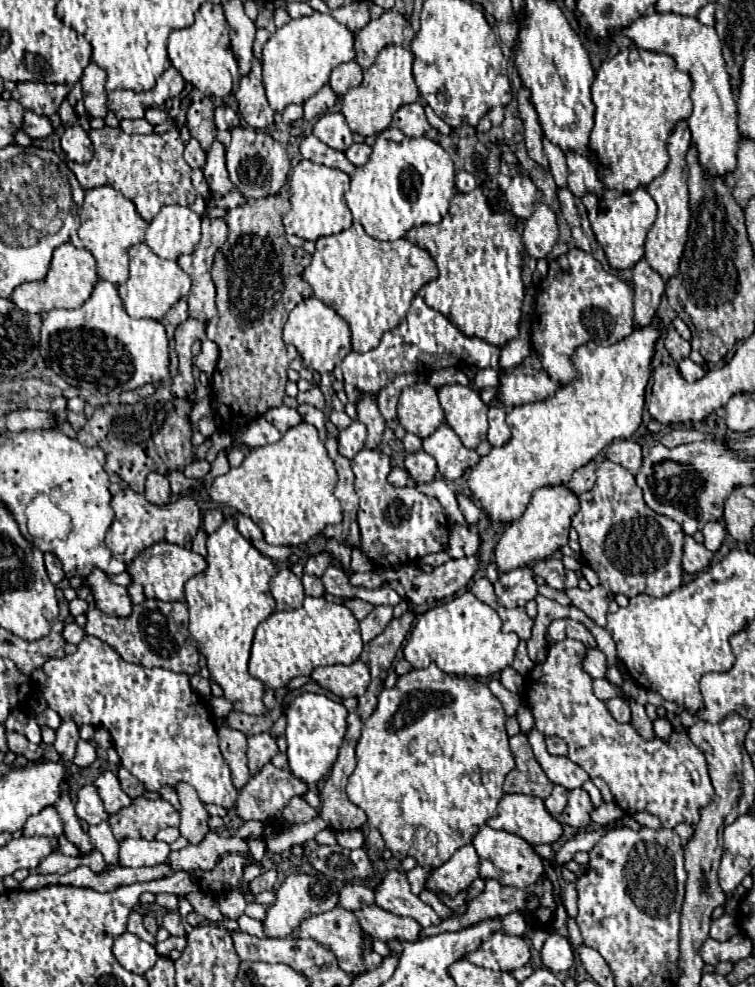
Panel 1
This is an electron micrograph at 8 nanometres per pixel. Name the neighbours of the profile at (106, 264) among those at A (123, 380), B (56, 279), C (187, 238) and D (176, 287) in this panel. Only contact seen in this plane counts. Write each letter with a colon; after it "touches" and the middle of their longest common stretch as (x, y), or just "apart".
A: touches (108, 281)
B: touches (91, 254)
C: touches (144, 232)
D: touches (128, 261)

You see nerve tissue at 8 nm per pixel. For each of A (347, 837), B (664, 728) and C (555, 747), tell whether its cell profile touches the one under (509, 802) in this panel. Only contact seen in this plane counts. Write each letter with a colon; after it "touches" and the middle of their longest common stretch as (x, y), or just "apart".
A: apart
B: apart
C: apart

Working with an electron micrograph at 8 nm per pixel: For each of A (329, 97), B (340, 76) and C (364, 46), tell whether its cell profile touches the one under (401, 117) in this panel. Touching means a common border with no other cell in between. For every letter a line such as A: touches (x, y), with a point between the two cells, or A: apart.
A: apart
B: apart
C: apart

